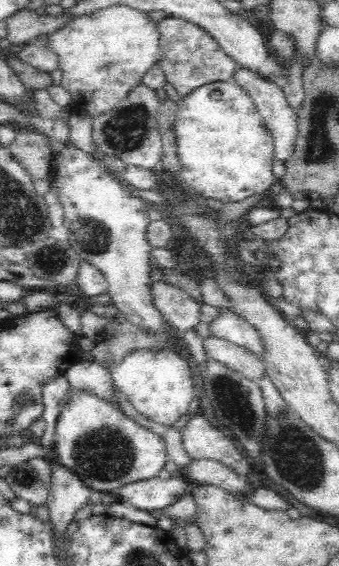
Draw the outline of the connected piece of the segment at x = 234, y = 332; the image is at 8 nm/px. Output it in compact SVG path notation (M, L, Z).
M229 308L219 309L218 316L209 325L210 335L225 339L234 345L245 347L264 361L262 338L258 335L258 330Z

